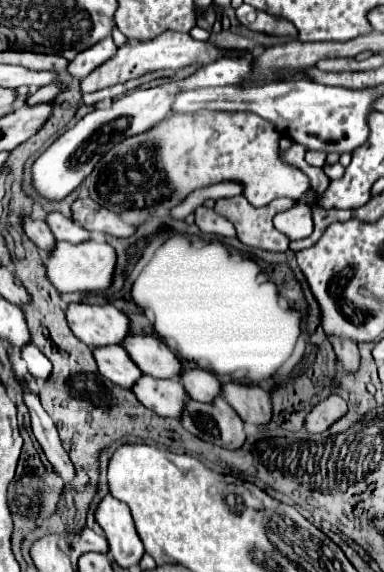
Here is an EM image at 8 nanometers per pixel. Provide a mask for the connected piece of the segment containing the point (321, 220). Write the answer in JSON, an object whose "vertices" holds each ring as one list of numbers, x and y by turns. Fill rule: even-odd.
{"vertices":[[313,205,313,221,315,221,315,229,309,237,305,239,299,239,299,241,291,241,291,249,293,251,299,251,299,249,305,249,305,247,311,247,313,243,319,241,319,237,325,233,325,229,336,221,347,221,352,217,353,213,351,210,336,210,330,209,321,211,319,207]]}

